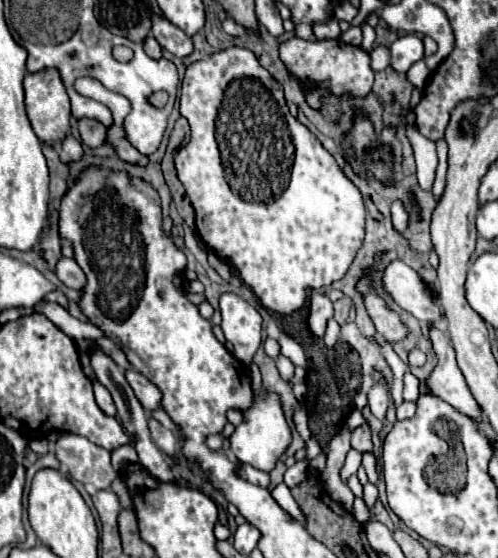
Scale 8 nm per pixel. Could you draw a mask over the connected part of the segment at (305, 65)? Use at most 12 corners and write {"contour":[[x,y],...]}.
{"contour":[[289,39],[279,55],[297,77],[325,89],[367,95],[369,53],[341,39]]}

